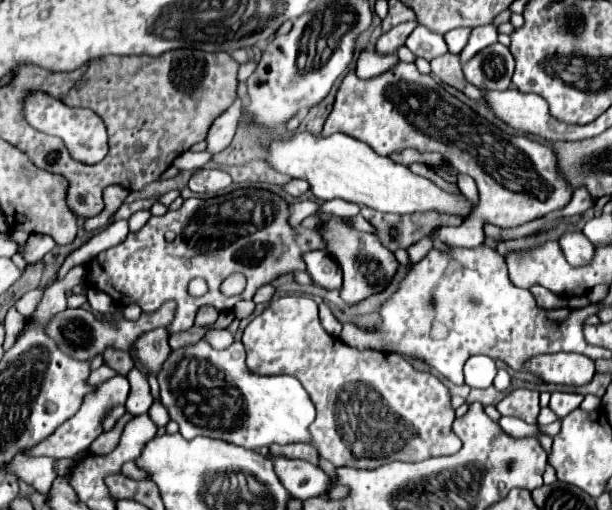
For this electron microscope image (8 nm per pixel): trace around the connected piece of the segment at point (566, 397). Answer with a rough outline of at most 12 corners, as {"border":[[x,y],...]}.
{"border":[[553,392],[549,408],[559,418],[579,408],[583,394]]}

